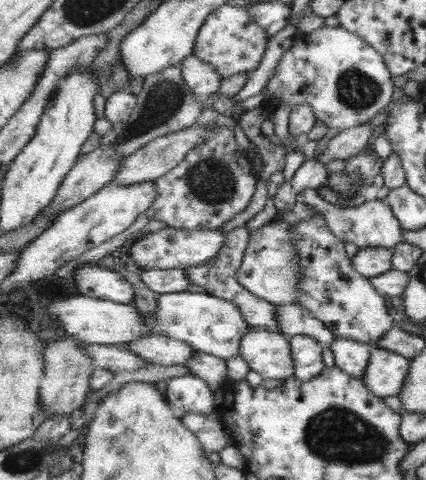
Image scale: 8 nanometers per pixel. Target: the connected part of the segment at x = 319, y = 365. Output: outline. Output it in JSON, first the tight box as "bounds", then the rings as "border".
{"bounds":[289,335,324,380],"border":[[[295,335],[289,339],[290,357],[294,363],[292,376],[300,380],[314,378],[324,368],[320,351],[322,346],[312,338]]]}

